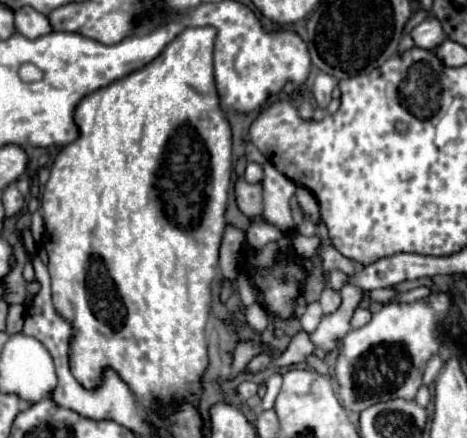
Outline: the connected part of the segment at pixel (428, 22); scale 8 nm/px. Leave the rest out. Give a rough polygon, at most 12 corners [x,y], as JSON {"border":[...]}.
{"border":[[425,17],[411,37],[421,49],[435,49],[445,39],[437,17]]}

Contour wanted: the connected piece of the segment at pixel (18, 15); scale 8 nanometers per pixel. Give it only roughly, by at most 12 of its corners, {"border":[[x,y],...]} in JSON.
{"border":[[17,9],[17,33],[29,39],[51,33],[51,23],[35,9]]}

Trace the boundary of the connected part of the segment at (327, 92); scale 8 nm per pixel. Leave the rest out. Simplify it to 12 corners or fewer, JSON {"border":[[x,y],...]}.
{"border":[[317,73],[313,95],[321,109],[327,109],[337,85],[335,77]]}

